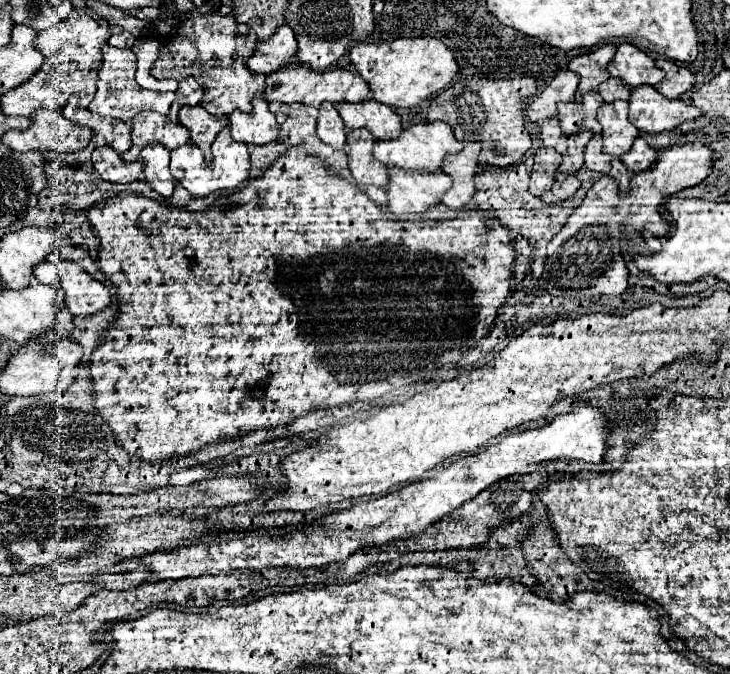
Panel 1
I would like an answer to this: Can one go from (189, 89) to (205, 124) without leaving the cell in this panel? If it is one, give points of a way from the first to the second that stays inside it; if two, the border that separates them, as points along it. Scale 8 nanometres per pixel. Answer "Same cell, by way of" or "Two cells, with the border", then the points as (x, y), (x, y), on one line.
Two cells, with the border (177, 122), (178, 111), (182, 107), (184, 107), (184, 105), (201, 105)

